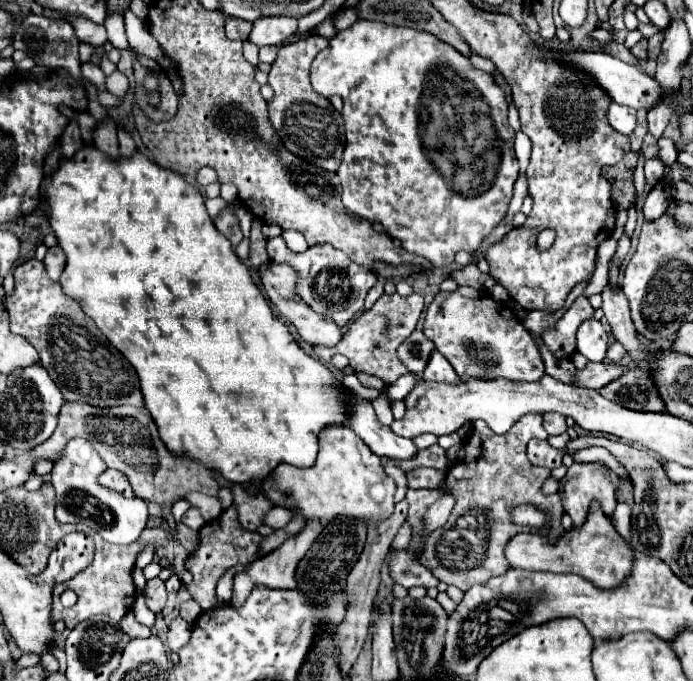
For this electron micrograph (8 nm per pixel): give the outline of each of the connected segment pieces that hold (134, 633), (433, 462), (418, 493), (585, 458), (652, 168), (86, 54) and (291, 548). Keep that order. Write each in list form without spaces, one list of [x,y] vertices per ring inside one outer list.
[[[131,612],[125,614],[119,624],[127,632],[127,636],[131,636],[131,638],[149,638],[151,636],[151,630],[147,626],[141,626]]]
[[[435,444],[435,446],[427,448],[427,450],[419,450],[419,454],[417,454],[415,460],[397,462],[397,464],[399,464],[405,472],[409,472],[409,470],[415,468],[415,466],[433,466],[433,468],[437,468],[437,470],[441,470],[441,472],[449,472],[449,466],[451,466],[451,462],[445,458],[445,450],[443,450],[439,444]]]
[[[409,490],[407,502],[409,502],[409,524],[413,526],[413,532],[423,530],[423,514],[427,508],[439,498],[439,490]]]
[[[585,448],[585,450],[579,450],[579,452],[573,454],[573,460],[577,460],[577,462],[603,462],[619,478],[627,478],[627,470],[623,466],[619,466],[619,462],[613,460],[613,456],[605,448]]]
[[[653,158],[653,160],[645,162],[645,178],[649,182],[663,180],[663,170],[665,170],[665,166],[663,166],[663,162],[659,158]]]
[[[80,42],[79,44],[79,59],[81,63],[86,63],[90,61],[91,55],[97,53],[101,55],[104,48],[101,46],[99,48],[93,48],[90,44]]]
[[[307,518],[305,520],[305,528],[299,530],[299,534],[295,534],[293,538],[285,540],[277,550],[273,550],[271,554],[255,560],[249,570],[241,572],[235,576],[235,590],[233,590],[233,598],[231,598],[231,604],[233,606],[243,606],[243,602],[247,600],[247,596],[251,594],[253,586],[255,584],[263,584],[267,588],[295,588],[297,582],[295,582],[295,568],[297,564],[301,562],[301,558],[307,554],[307,550],[311,548],[311,544],[319,538],[319,534],[325,530],[325,524],[319,520],[319,518]]]

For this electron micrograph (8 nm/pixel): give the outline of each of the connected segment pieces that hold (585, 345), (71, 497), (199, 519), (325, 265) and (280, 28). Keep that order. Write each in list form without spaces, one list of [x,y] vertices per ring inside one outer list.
[[[587,320],[577,332],[577,352],[589,362],[603,362],[607,354],[607,334],[599,320]]]
[[[75,438],[67,444],[63,458],[53,464],[51,484],[57,492],[57,508],[55,516],[59,522],[71,524],[87,524],[89,528],[97,530],[101,538],[111,544],[131,544],[135,542],[147,526],[149,510],[145,500],[141,498],[123,498],[121,494],[101,488],[97,478],[107,470],[107,464],[101,460],[93,444],[85,438]]]
[[[189,508],[187,510],[187,514],[185,514],[185,518],[181,520],[185,526],[189,526],[191,530],[199,530],[203,524],[205,524],[205,520],[203,520],[203,516],[201,516],[201,512],[197,510],[197,508]]]
[[[277,236],[267,240],[267,254],[277,264],[289,264],[297,272],[295,294],[315,312],[333,318],[339,326],[347,326],[353,316],[363,310],[365,296],[377,282],[377,276],[371,270],[357,266],[347,254],[341,254],[341,250],[335,250],[329,244],[317,244],[301,254],[295,254],[285,246],[283,238]]]
[[[291,16],[259,18],[253,24],[249,42],[255,44],[257,48],[261,48],[261,46],[281,46],[283,40],[287,40],[295,32],[297,32],[297,18],[291,18]]]

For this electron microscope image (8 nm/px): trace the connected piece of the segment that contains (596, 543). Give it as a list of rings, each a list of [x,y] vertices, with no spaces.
[[[593,502],[587,522],[581,528],[573,528],[573,530],[565,532],[565,536],[555,546],[551,546],[539,534],[517,534],[515,538],[511,538],[511,542],[505,548],[505,556],[511,564],[511,568],[577,574],[577,576],[587,578],[589,582],[593,582],[599,588],[621,586],[621,582],[625,582],[625,578],[629,578],[629,570],[633,566],[633,550],[617,534],[613,524],[609,524],[609,518],[597,506],[599,504]]]

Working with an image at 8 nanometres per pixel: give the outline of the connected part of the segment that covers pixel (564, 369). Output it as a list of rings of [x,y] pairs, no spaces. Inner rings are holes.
[[[537,340],[537,346],[539,346],[539,352],[541,352],[543,362],[545,362],[545,374],[549,374],[549,376],[553,376],[553,378],[557,378],[557,380],[561,380],[565,384],[571,384],[571,378],[573,378],[571,374],[575,372],[573,362],[569,358],[555,360],[553,354],[549,354],[549,350],[543,344],[543,340]]]

